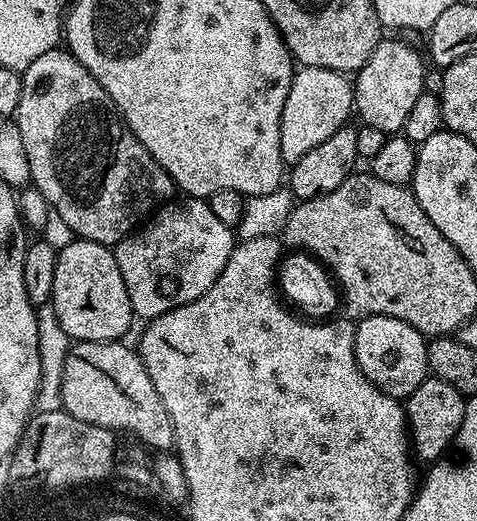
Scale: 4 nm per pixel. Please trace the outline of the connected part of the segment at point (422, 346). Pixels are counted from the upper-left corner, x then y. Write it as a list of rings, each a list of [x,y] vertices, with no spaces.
[[[364,315],[355,323],[355,356],[361,373],[387,395],[403,401],[428,378],[428,340],[413,325],[388,315]]]

